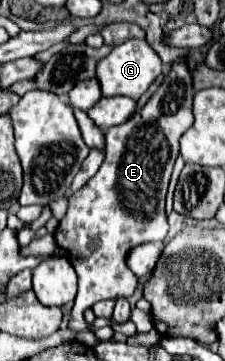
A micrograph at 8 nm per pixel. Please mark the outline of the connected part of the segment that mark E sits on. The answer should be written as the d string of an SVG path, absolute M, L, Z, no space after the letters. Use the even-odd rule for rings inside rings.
M180 56L170 64L170 70L160 84L160 88L150 96L150 100L138 110L130 120L120 126L106 130L106 158L96 176L78 192L68 198L68 212L58 224L58 244L68 252L68 260L72 262L78 274L78 294L74 300L74 308L70 312L68 328L72 332L84 332L86 320L84 310L92 308L98 300L132 296L138 284L134 272L130 272L126 258L134 246L146 242L162 242L168 234L168 218L164 210L168 182L172 174L174 160L178 156L178 140L192 126L192 74L188 68L188 58Z

